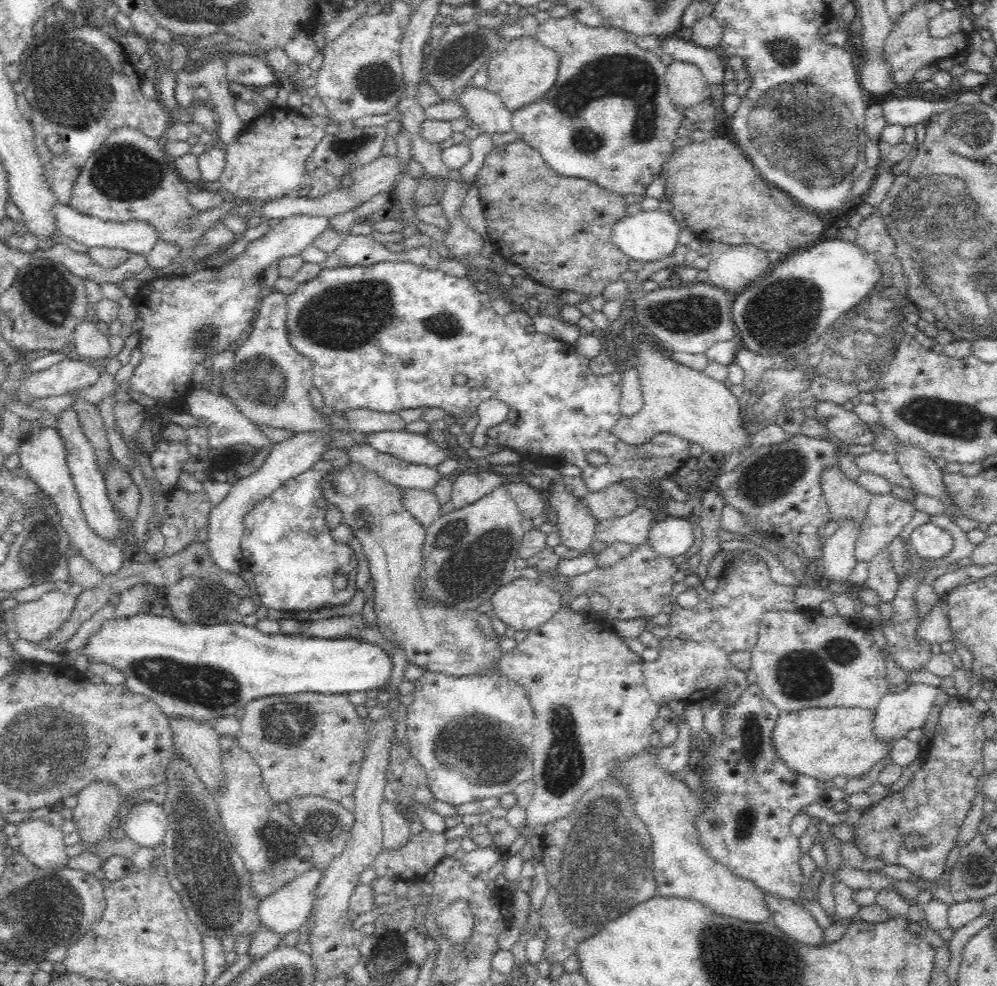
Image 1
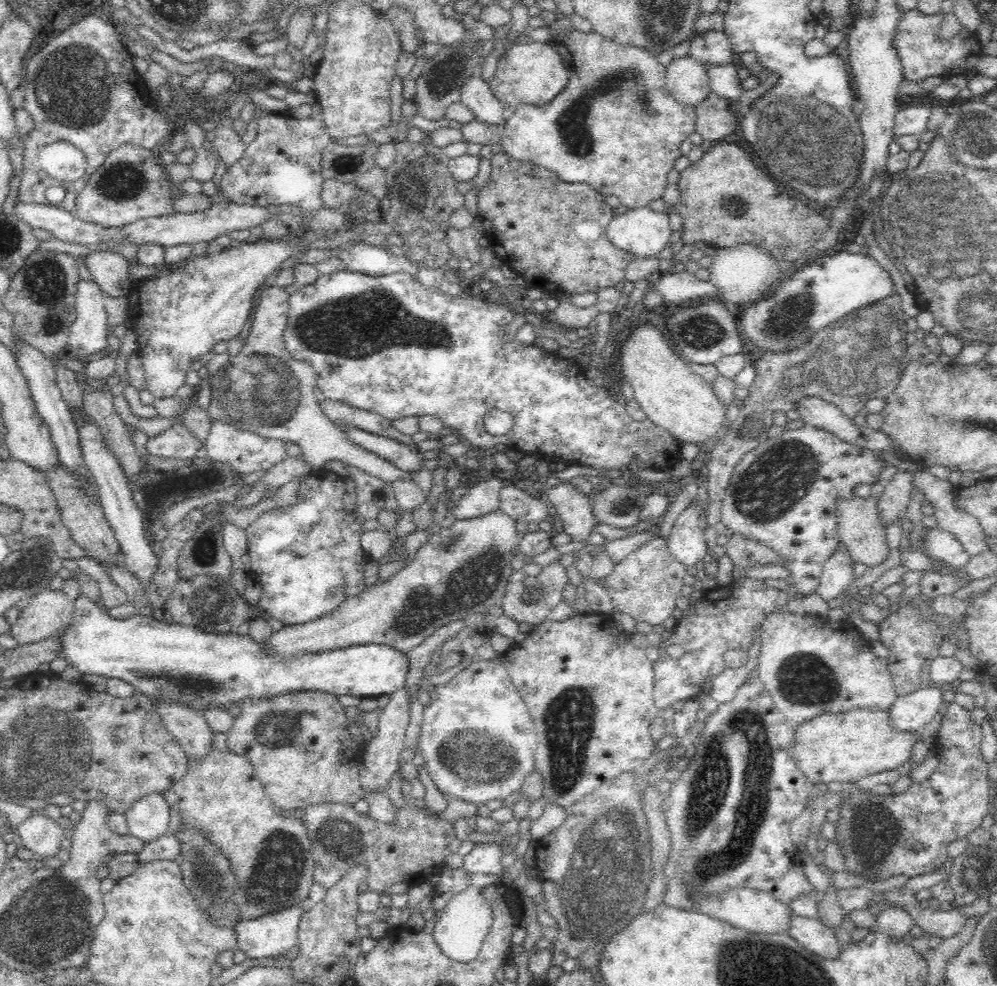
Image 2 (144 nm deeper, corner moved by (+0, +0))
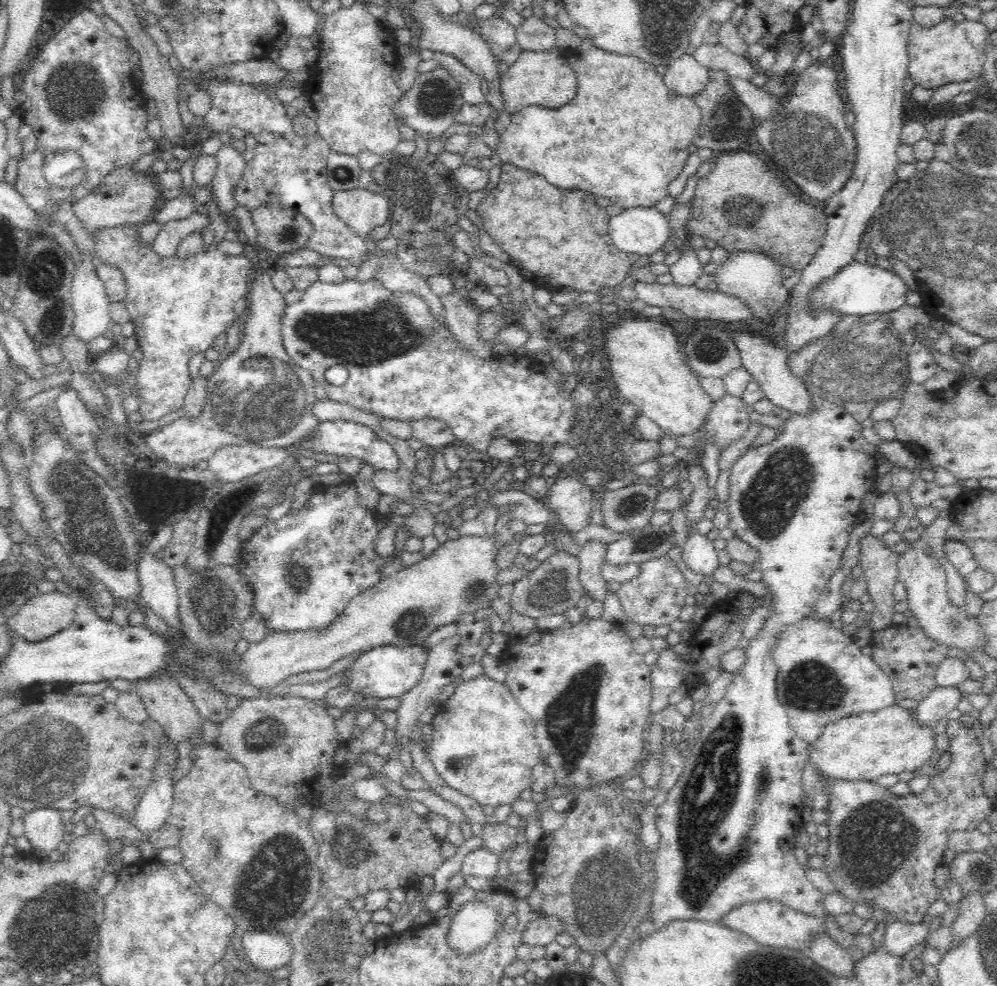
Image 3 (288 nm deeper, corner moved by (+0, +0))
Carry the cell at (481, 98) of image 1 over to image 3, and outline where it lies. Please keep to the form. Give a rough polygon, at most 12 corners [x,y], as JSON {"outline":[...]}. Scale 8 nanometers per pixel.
{"outline":[[442,54],[444,68],[460,88],[468,106],[482,106],[486,94],[480,78],[458,58]]}

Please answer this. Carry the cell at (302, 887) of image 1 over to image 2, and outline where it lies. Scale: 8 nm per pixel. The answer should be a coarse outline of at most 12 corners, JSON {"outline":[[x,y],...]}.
{"outline":[[310,904],[238,922],[236,946],[248,958],[290,954]]}

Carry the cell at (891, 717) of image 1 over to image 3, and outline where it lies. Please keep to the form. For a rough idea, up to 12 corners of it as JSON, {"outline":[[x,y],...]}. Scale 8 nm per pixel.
{"outline":[[934,688],[910,714],[936,726],[964,702],[958,688]]}

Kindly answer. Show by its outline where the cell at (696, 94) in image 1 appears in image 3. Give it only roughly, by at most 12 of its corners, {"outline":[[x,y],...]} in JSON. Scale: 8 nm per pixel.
{"outline":[[696,56],[672,60],[664,74],[668,90],[694,98],[710,80]]}

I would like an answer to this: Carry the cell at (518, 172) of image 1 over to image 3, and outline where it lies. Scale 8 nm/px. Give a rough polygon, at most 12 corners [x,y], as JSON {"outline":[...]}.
{"outline":[[516,166],[476,208],[524,284],[600,294],[638,254],[596,196]]}

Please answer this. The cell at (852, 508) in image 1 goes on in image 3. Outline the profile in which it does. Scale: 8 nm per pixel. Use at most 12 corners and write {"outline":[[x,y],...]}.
{"outline":[[868,534],[858,572],[868,580],[866,598],[890,614],[900,556]]}

